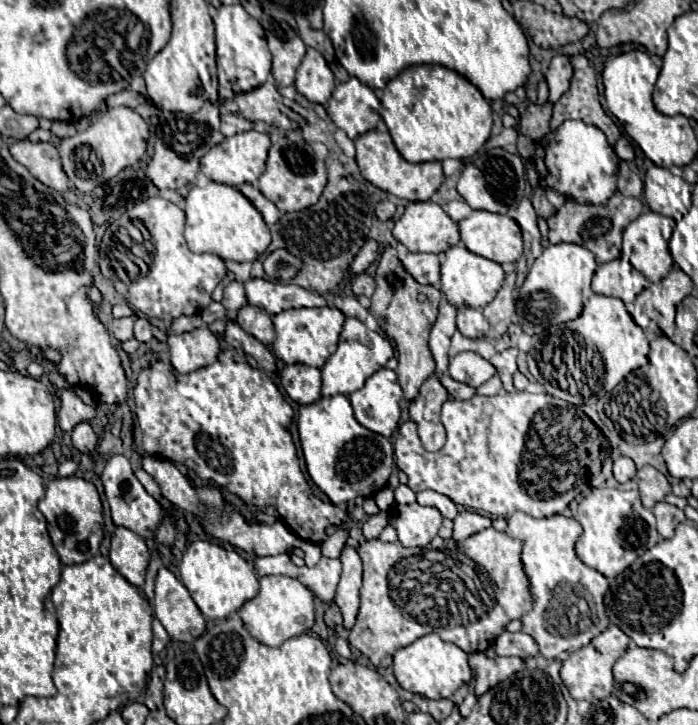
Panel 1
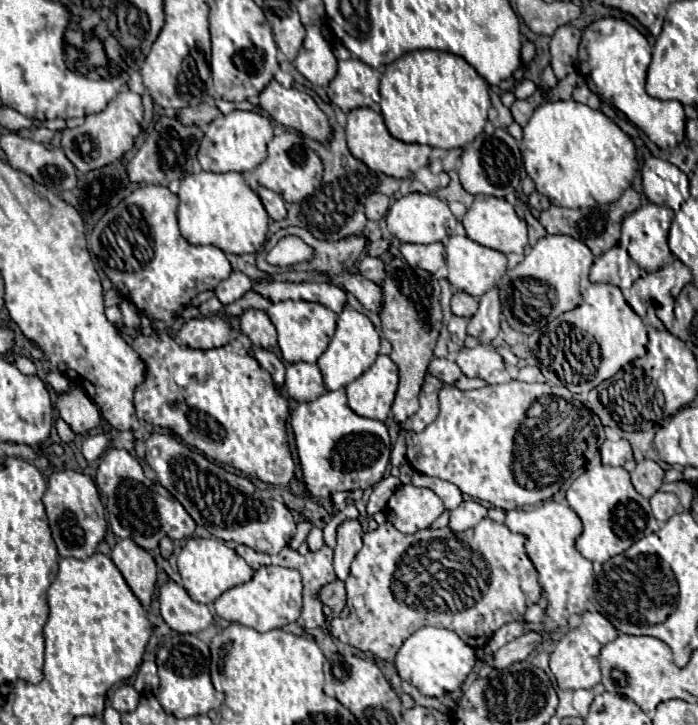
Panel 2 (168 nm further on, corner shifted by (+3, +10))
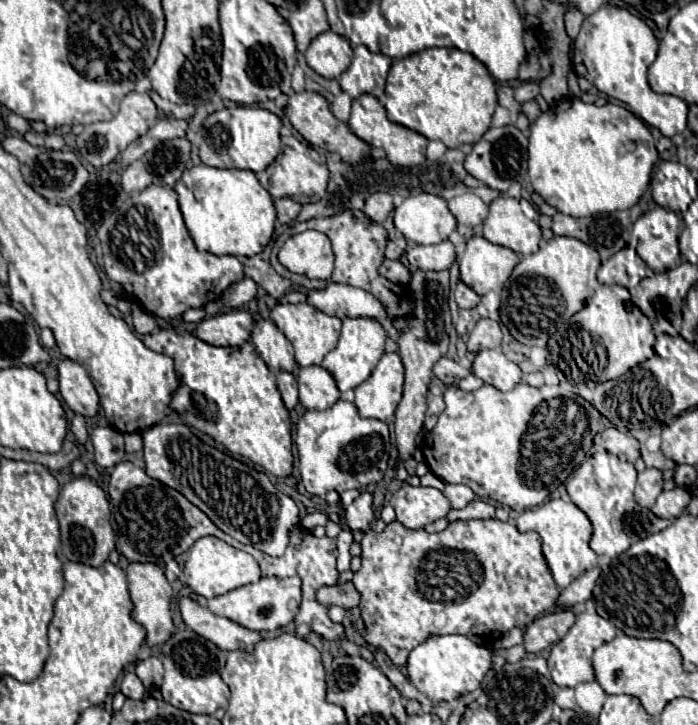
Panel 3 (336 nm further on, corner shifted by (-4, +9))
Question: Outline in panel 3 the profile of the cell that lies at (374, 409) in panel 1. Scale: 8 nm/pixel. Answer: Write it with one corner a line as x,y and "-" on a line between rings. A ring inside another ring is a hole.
385,353
371,377
355,389
355,405
361,417
387,421
403,395
403,363
397,353

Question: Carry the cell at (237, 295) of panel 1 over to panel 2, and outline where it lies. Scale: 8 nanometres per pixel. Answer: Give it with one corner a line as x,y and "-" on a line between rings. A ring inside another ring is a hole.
232,272
224,282
220,282
220,286
216,286
214,294
224,306
228,306
244,296
248,290
252,290
252,280
242,272

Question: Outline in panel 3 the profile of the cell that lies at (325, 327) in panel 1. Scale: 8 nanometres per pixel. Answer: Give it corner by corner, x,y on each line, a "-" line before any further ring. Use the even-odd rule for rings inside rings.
277,303
271,311
271,321
283,331
283,335
291,341
295,349
295,359
299,367
309,367
309,365
321,365
323,357
335,349
335,343
339,339
341,331
341,321
333,315
327,315
319,309
315,309
309,303

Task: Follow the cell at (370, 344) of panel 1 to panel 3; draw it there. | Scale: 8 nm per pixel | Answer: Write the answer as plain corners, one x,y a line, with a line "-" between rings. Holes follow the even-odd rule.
347,317
347,319
343,319
339,345
331,353
327,353
323,363
321,363
335,377
335,383
337,383
341,393
355,389
357,385
361,385
363,381
369,379
371,371
375,369
375,365
379,363
379,359
383,355
385,339
387,339
387,333
377,319
369,319
369,317
355,317
355,319

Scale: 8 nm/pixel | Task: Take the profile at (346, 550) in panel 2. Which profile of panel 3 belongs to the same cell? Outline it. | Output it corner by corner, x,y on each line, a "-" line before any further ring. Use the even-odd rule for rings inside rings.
361,493
359,499
355,499
347,509
345,509
345,521
349,529
357,531
367,531
371,523
375,521
373,515
373,495
371,493

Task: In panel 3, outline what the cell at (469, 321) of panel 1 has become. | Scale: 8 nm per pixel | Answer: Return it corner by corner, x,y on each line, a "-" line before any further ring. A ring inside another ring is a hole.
459,281
457,283
457,289
455,289
455,301
457,301
457,305
461,309
473,309
473,307
479,305
481,297
473,289
469,289
465,283

